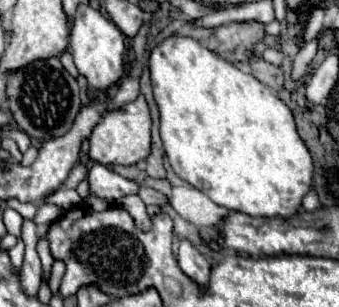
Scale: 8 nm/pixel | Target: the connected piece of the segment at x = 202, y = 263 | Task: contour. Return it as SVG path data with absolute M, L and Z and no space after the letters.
M188 239L180 241L178 265L190 279L194 279L202 289L206 289L210 277L210 263Z

